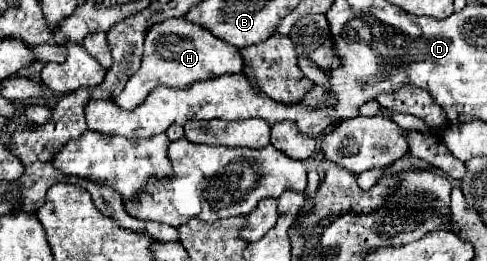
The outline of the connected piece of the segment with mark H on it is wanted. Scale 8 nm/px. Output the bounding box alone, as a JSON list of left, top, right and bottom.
[115,17,243,109]

